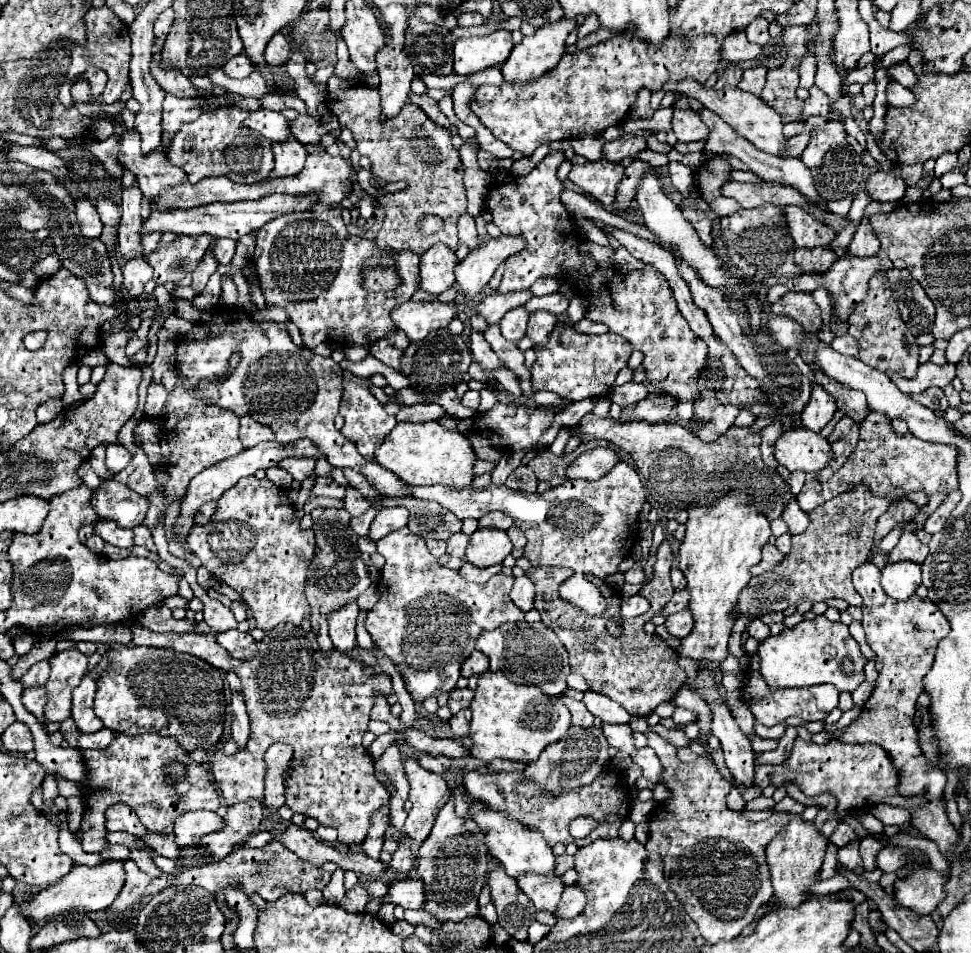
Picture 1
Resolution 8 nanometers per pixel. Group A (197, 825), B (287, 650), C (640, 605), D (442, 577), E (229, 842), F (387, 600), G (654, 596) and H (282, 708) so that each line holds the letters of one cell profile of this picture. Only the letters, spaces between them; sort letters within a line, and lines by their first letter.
A
B H
C
D F
E
G

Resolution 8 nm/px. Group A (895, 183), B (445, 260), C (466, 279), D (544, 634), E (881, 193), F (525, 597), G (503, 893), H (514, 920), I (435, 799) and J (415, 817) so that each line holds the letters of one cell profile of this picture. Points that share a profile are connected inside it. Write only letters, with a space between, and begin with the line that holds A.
A E
B
C
D
F
G H
I J

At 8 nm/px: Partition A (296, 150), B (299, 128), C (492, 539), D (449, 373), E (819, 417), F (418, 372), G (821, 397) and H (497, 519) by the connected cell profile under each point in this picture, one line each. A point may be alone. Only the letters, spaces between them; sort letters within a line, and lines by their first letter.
A
B
C
D F
E G
H

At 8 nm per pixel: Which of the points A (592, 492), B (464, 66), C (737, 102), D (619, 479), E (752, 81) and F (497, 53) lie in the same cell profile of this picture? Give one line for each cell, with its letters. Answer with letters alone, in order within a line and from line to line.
A D
B F
C
E

